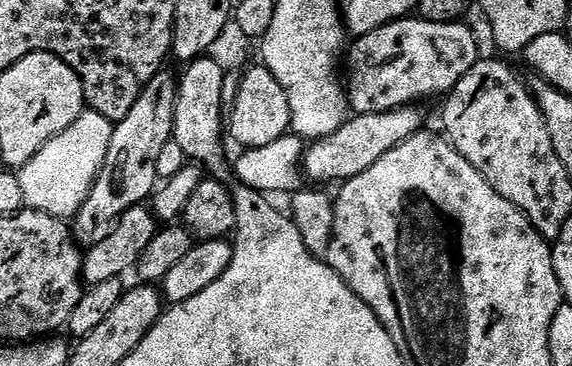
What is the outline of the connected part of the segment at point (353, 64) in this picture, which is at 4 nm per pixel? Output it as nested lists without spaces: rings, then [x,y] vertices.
[[[409,16],[407,18],[400,19],[399,22],[392,22],[389,26],[383,26],[378,28],[374,32],[370,32],[366,36],[355,39],[351,43],[350,49],[346,54],[346,62],[348,58],[348,78],[346,74],[346,102],[351,109],[357,114],[369,114],[370,112],[390,112],[394,108],[399,106],[411,106],[413,104],[423,103],[423,98],[436,98],[441,96],[447,96],[448,93],[458,84],[458,80],[462,80],[462,76],[466,76],[466,72],[470,72],[470,68],[474,68],[474,64],[481,57],[482,51],[480,46],[476,43],[476,34],[470,27],[464,26],[465,24],[457,24],[451,22],[450,24],[430,24],[424,18],[419,16]]]

